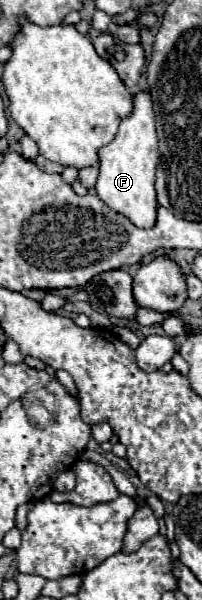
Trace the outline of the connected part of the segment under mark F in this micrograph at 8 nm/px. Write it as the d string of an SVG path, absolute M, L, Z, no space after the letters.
M149 92L133 94L133 112L119 124L119 132L99 150L99 178L95 184L97 196L115 212L127 216L135 226L155 224L155 166L159 162L159 146L155 132L155 112Z

